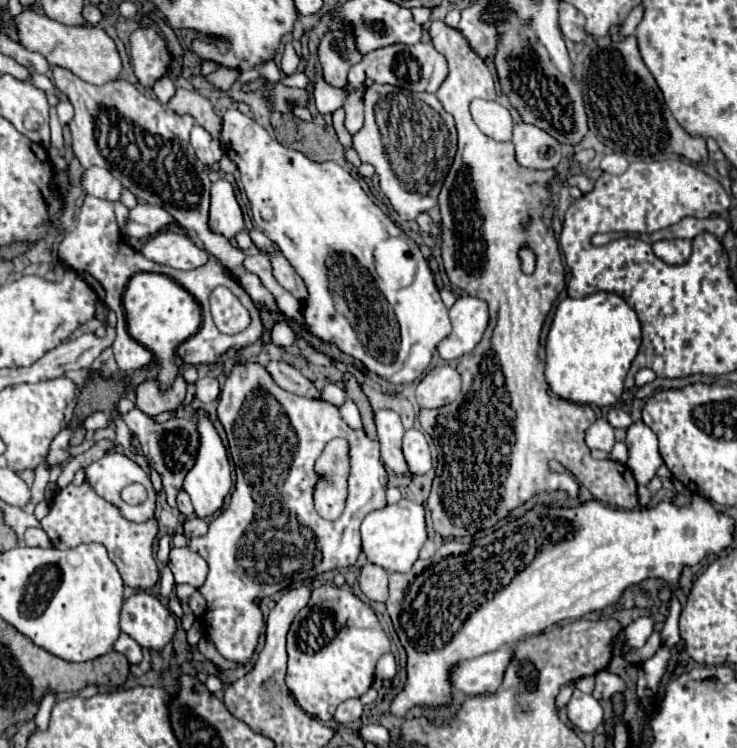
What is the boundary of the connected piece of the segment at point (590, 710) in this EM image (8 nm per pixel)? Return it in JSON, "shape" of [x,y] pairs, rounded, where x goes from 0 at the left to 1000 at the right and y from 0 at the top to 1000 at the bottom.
{"shape":[[[780,922],[769,941],[769,957],[788,979],[807,979],[818,965],[818,947],[805,930]]]}

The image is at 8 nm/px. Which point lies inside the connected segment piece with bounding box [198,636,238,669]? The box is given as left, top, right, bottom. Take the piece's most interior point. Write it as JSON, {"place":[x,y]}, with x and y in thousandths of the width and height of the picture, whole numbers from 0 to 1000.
{"place":[280,865]}

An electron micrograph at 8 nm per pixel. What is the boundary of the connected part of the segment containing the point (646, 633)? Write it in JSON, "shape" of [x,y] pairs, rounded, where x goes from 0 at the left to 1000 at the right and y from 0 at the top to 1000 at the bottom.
{"shape":[[[864,826],[859,834],[853,834],[848,840],[843,874],[870,866],[878,858],[878,853],[883,850],[883,845],[886,845],[886,826]]]}

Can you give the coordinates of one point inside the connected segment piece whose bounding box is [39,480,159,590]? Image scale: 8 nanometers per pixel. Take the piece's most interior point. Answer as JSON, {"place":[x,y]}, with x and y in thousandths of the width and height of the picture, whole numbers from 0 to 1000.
{"place":[104,689]}

